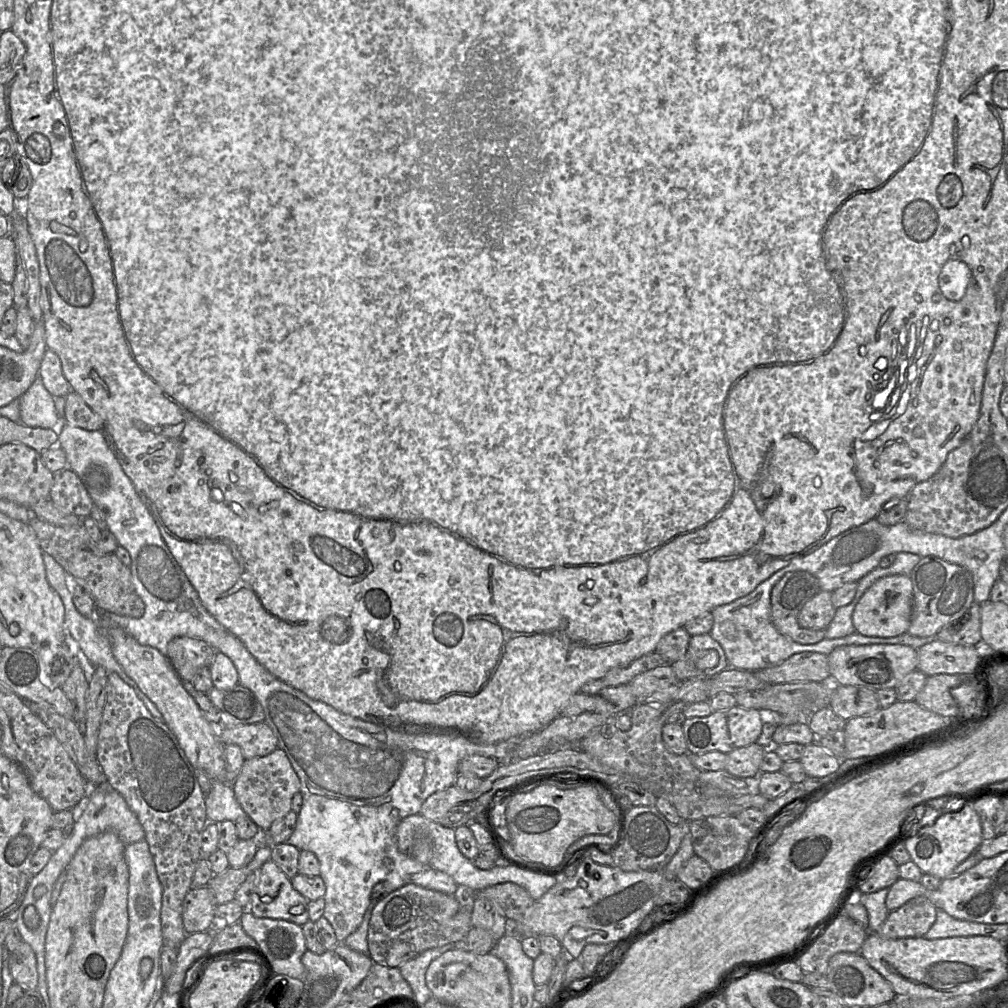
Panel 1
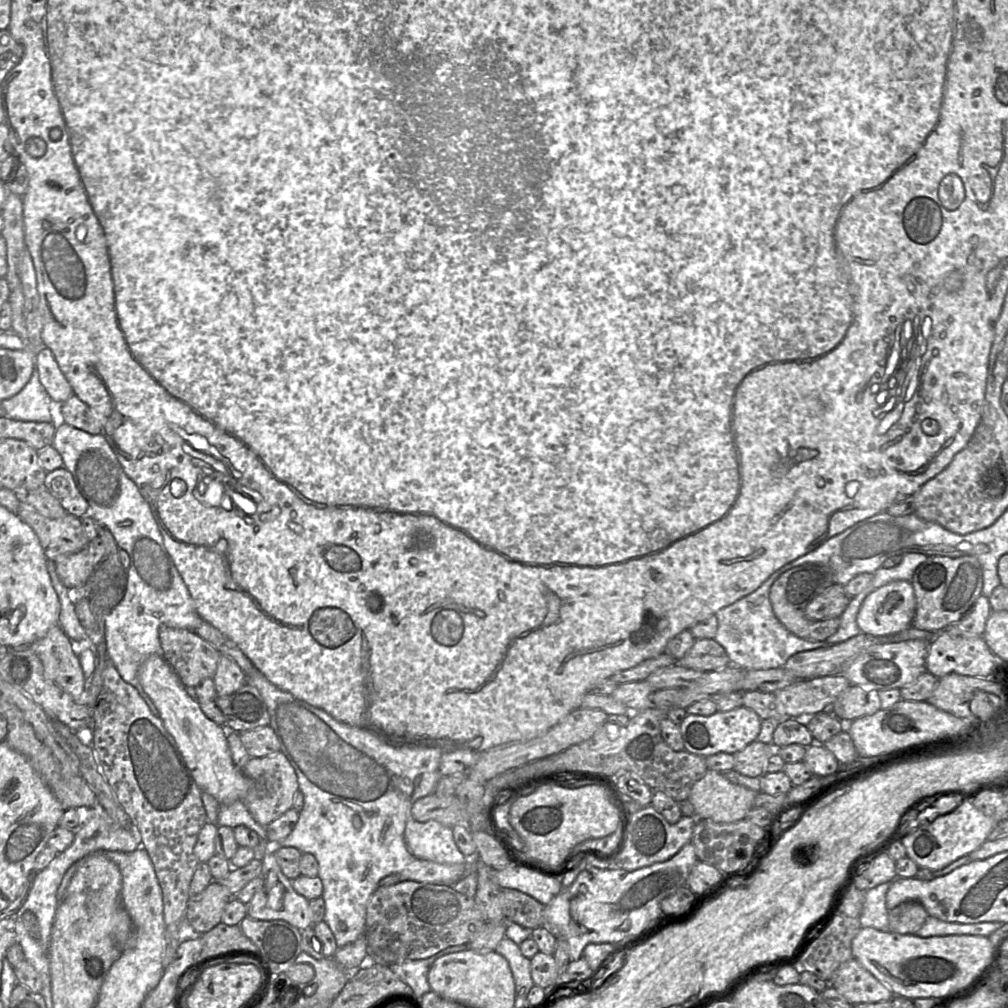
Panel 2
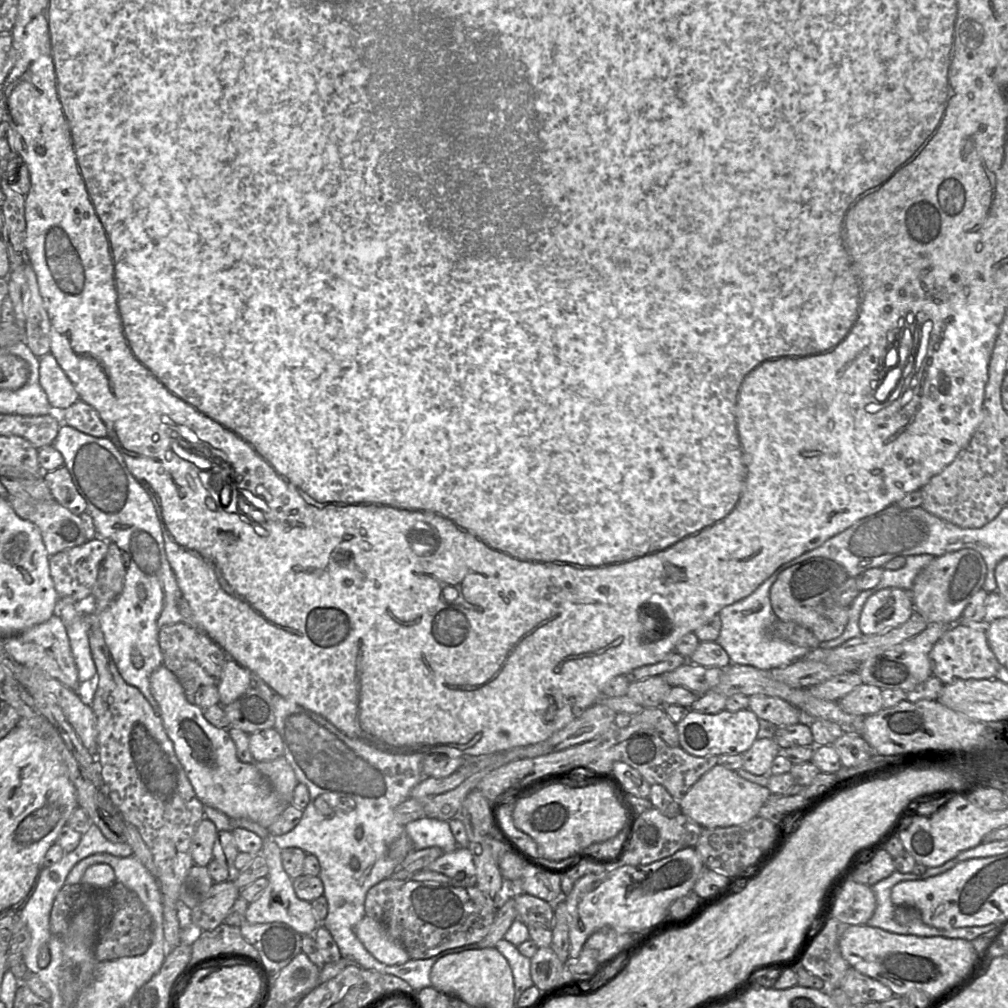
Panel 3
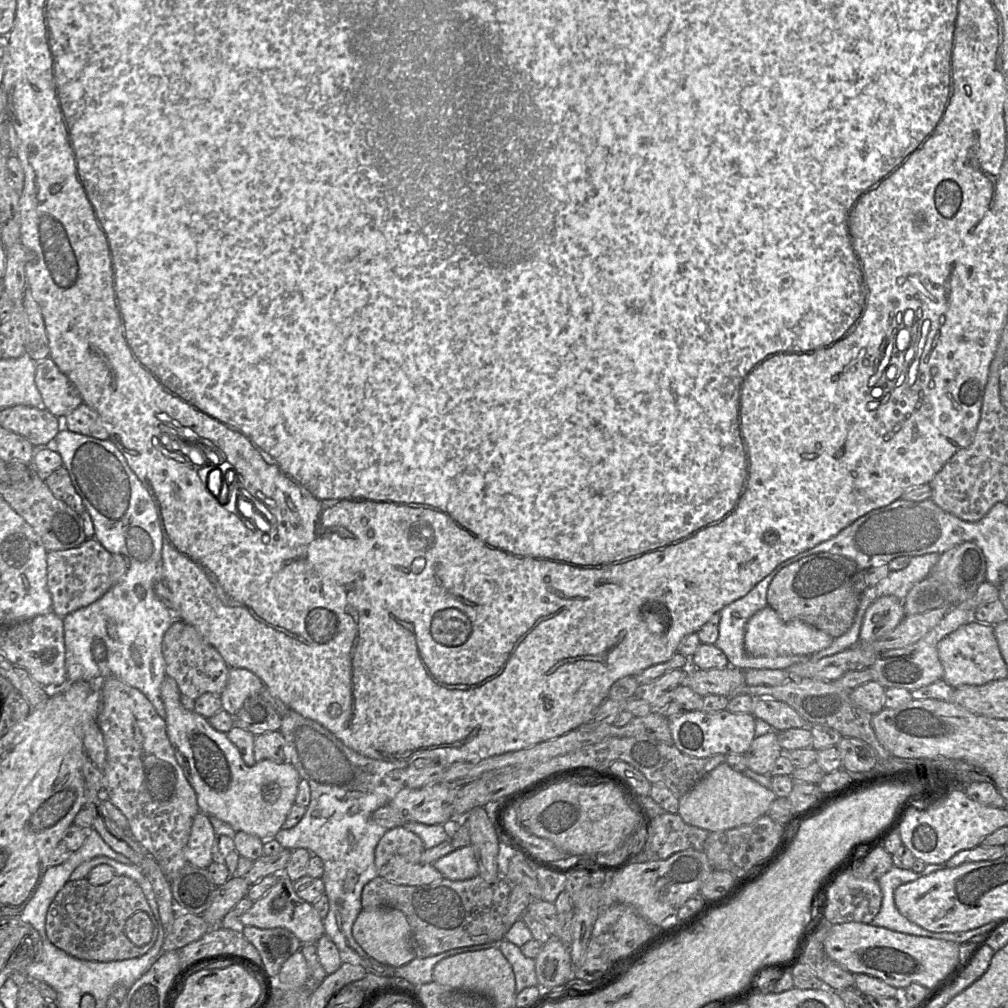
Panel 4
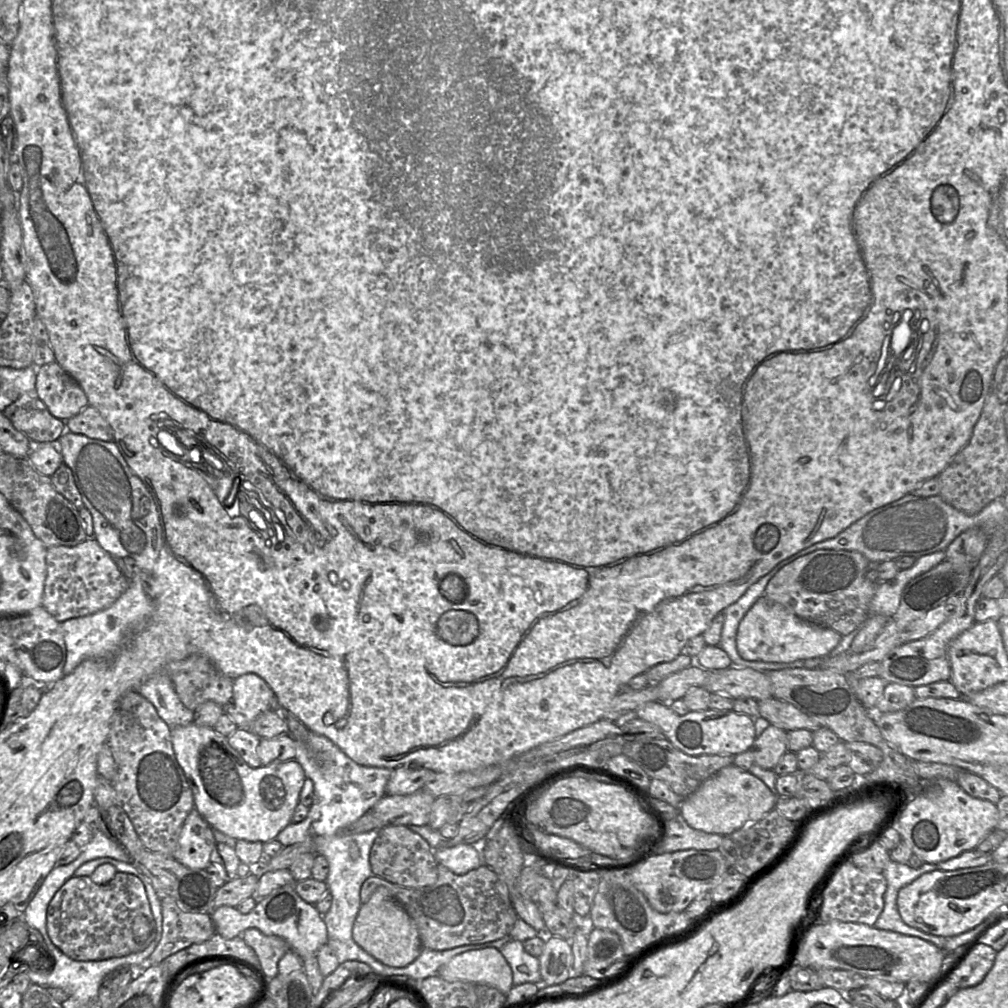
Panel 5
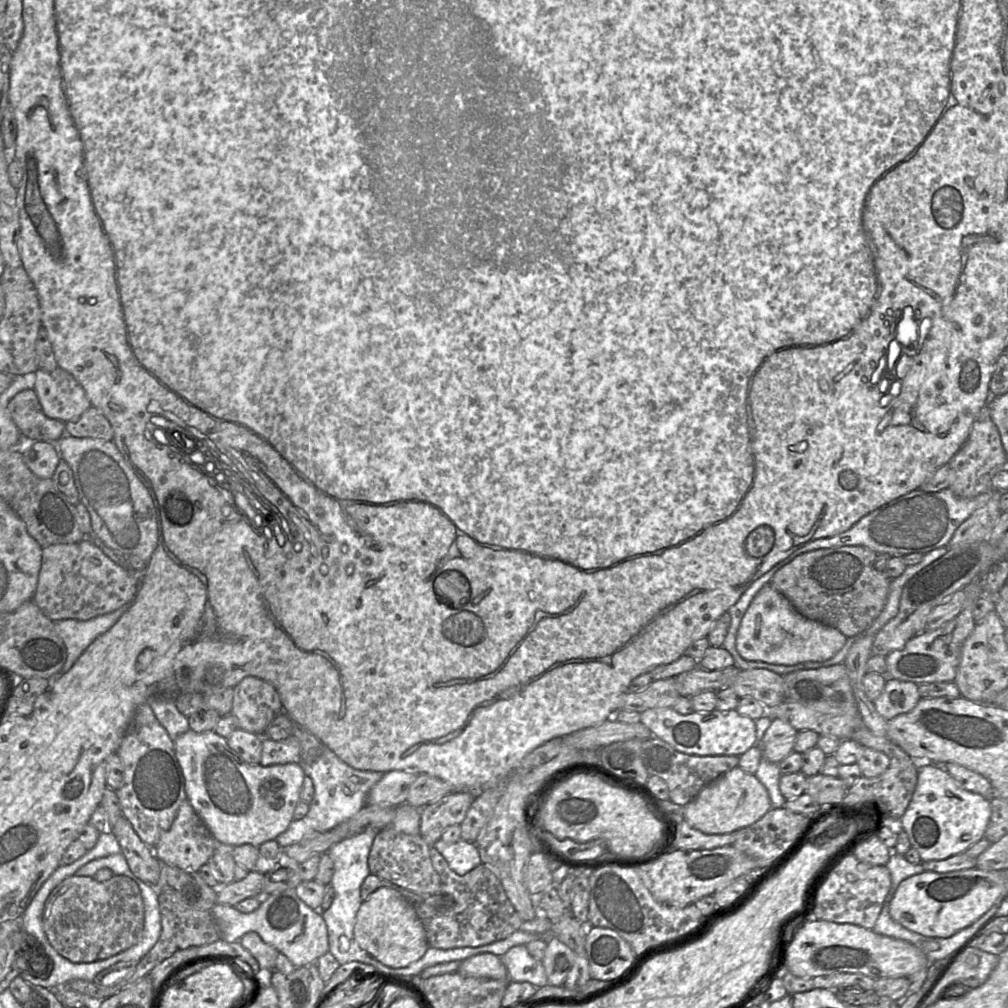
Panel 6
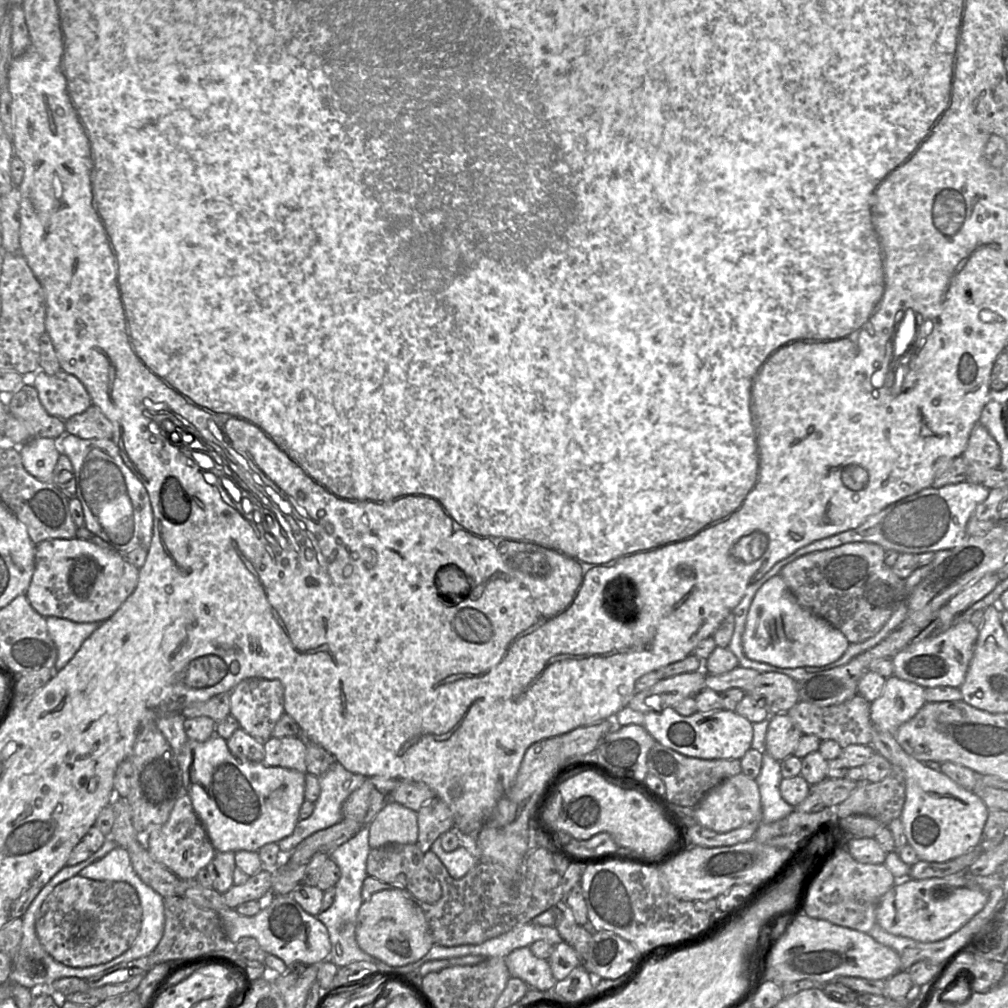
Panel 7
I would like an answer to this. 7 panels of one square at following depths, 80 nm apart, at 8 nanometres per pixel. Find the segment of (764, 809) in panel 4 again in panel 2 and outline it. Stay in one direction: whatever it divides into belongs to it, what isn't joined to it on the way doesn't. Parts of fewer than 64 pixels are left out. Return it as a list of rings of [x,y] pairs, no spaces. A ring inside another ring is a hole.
[[[707,770],[692,787],[688,800],[696,819],[732,823],[745,819],[754,807],[758,792],[732,783],[723,773]]]

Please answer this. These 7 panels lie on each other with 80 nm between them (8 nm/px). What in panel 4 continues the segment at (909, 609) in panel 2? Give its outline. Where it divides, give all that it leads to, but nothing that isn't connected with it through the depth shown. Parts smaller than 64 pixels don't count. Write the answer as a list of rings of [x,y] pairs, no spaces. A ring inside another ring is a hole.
[[[893,595],[881,596],[866,610],[859,643],[870,643],[892,631],[905,617],[903,601]]]

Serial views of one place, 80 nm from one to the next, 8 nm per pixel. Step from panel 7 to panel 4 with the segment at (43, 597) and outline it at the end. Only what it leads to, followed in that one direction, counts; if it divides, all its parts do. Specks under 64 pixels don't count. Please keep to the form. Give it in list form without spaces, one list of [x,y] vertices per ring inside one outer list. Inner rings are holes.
[[[95,538],[80,546],[47,553],[47,587],[52,599],[52,612],[60,617],[86,607],[100,599],[110,588],[110,563],[112,554]]]

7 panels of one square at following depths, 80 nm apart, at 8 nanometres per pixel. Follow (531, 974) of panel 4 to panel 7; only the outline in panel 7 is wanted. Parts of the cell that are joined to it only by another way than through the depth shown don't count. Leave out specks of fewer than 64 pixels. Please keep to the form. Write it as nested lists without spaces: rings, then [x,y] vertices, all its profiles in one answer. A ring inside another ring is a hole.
[[[529,947],[513,950],[504,957],[504,961],[510,977],[521,979],[529,988],[547,991],[552,989],[557,982],[547,959],[537,958]]]

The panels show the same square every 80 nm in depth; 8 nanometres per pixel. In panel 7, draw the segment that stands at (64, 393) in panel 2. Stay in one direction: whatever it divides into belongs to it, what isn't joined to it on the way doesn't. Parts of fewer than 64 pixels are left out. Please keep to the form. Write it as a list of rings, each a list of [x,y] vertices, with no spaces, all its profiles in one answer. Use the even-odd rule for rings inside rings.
[[[60,370],[55,375],[37,371],[30,377],[30,383],[36,388],[39,400],[47,413],[63,421],[83,413],[92,405],[91,397],[84,385],[75,376],[65,371]]]

